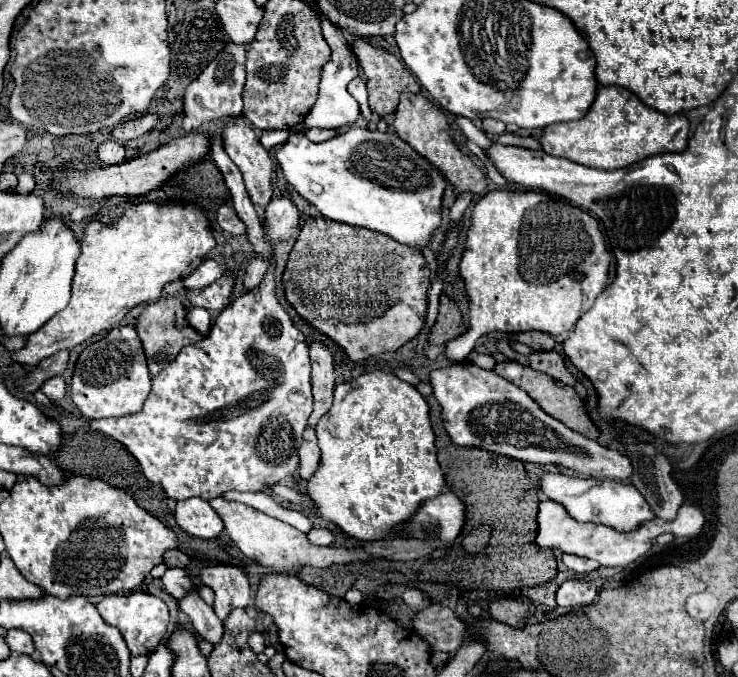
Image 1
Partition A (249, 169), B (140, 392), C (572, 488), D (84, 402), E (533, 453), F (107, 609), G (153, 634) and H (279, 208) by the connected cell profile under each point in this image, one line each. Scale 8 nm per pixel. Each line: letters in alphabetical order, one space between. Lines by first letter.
A
B D
C
E
F G
H

